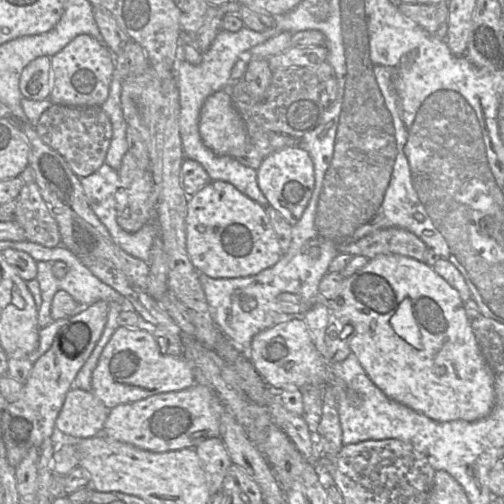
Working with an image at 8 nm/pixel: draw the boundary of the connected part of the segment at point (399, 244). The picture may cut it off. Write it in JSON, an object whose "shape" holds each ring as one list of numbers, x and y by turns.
{"shape":[[401,228,375,231,353,243,339,245,339,253,373,259,379,255,395,254,424,263,427,245,415,234]]}

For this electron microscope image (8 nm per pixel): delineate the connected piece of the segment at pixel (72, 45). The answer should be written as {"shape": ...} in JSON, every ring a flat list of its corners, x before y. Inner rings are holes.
{"shape":[[80,34,51,57,52,89,49,99,53,104,69,107,101,107,109,96,114,68,114,56,109,48,90,35]]}

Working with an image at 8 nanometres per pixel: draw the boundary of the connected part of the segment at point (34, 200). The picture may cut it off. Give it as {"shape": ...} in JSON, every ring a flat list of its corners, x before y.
{"shape":[[25,183,17,199,17,222,23,229,26,241,40,244,48,248,61,245,61,235,55,218,42,198,36,183]]}

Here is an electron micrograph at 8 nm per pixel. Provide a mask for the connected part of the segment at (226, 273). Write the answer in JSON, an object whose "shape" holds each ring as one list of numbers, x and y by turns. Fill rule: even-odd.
{"shape":[[212,180,189,197,186,247,198,272,212,278,253,276,275,265,282,257,278,238,265,207,231,183]]}

